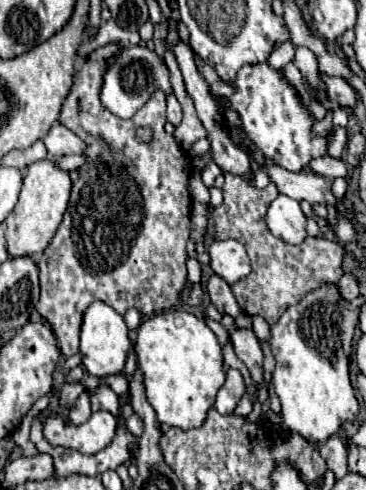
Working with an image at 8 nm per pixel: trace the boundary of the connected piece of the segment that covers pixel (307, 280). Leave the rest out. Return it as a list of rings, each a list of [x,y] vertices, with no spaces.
[[[227,174],[223,196],[225,196],[223,204],[213,210],[215,236],[217,240],[233,238],[241,242],[247,248],[253,266],[247,278],[231,286],[237,304],[245,314],[263,316],[269,324],[273,324],[285,312],[287,306],[299,302],[309,290],[313,290],[313,286],[321,286],[321,282],[339,282],[343,274],[341,260],[345,254],[343,244],[339,240],[327,240],[323,236],[315,236],[305,238],[301,246],[291,246],[281,242],[281,238],[275,238],[269,232],[265,214],[269,204],[279,196],[275,184],[269,184],[267,188],[259,190],[253,184],[247,184],[243,178]]]

